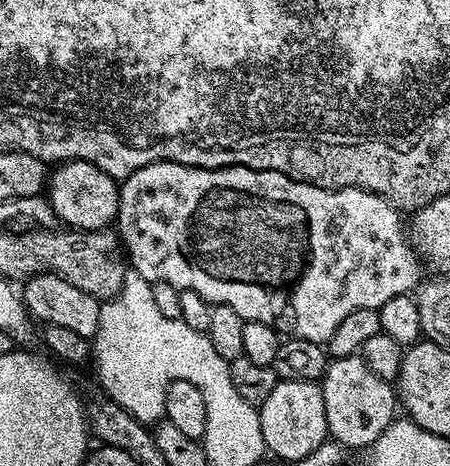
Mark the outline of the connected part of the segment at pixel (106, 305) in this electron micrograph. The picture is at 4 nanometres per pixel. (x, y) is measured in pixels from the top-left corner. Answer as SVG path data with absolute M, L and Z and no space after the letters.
M130 272L127 273L126 279L122 282L122 290L113 300L106 300L101 303L99 308L99 326L98 331L92 337L92 365L98 369L98 382L103 386L105 397L112 399L116 404L120 404L128 411L137 422L145 422L147 424L157 424L163 421L166 413L166 389L174 383L174 374L190 374L189 378L206 378L206 374L210 374L210 370L206 370L206 366L218 366L219 354L216 348L212 348L212 340L208 340L206 332L196 332L196 328L188 328L188 324L184 324L181 318L169 318L163 316L158 309L152 297L152 284L144 276Z

